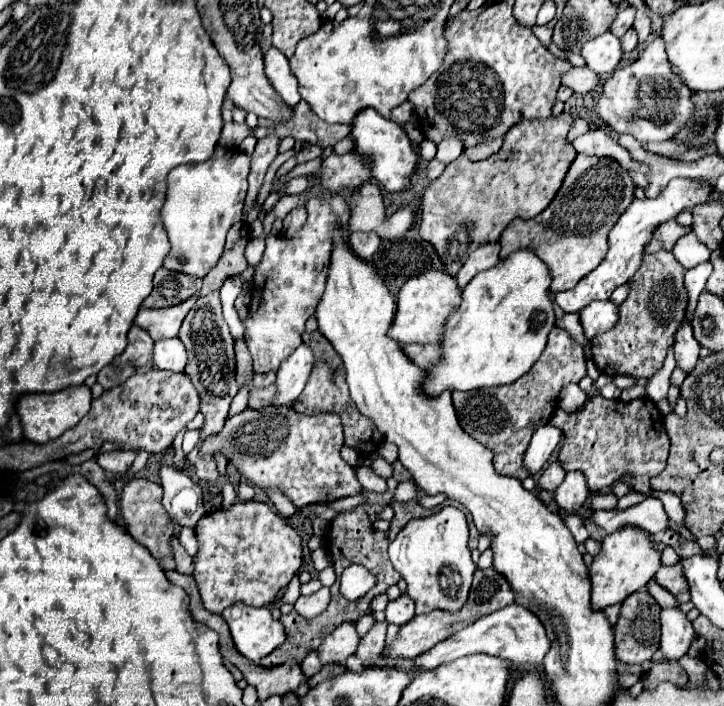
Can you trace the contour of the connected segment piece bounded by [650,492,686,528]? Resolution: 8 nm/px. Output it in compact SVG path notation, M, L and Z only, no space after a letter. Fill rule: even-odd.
M650 492L650 494L662 500L664 510L666 510L666 514L672 522L676 522L680 528L686 528L686 518L682 518L684 506L682 506L682 500L676 494L672 494L672 492Z

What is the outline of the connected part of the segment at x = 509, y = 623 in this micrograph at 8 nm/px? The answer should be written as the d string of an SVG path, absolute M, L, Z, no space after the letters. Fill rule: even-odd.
M514 602L514 604L508 604L508 608L500 608L492 614L476 620L468 628L456 632L454 636L450 636L448 640L440 642L436 648L432 648L432 652L418 656L414 660L414 666L424 668L424 670L432 670L444 662L456 660L466 654L476 654L476 652L506 658L506 660L510 660L514 664L522 664L522 666L540 666L548 648L550 648L550 640L546 636L542 622L538 620L538 616L532 614L528 608Z

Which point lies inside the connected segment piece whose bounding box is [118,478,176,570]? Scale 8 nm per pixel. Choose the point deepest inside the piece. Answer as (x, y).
(140, 503)

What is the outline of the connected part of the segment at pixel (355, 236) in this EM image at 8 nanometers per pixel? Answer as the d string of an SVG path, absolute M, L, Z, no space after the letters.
M352 232L348 242L350 242L350 248L356 254L360 254L360 258L364 260L372 260L374 252L380 246L380 238L376 232Z

